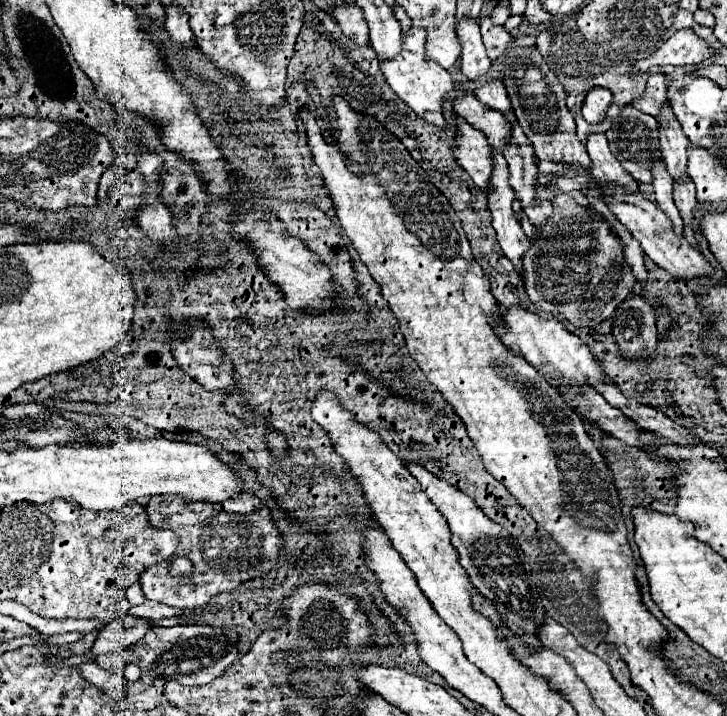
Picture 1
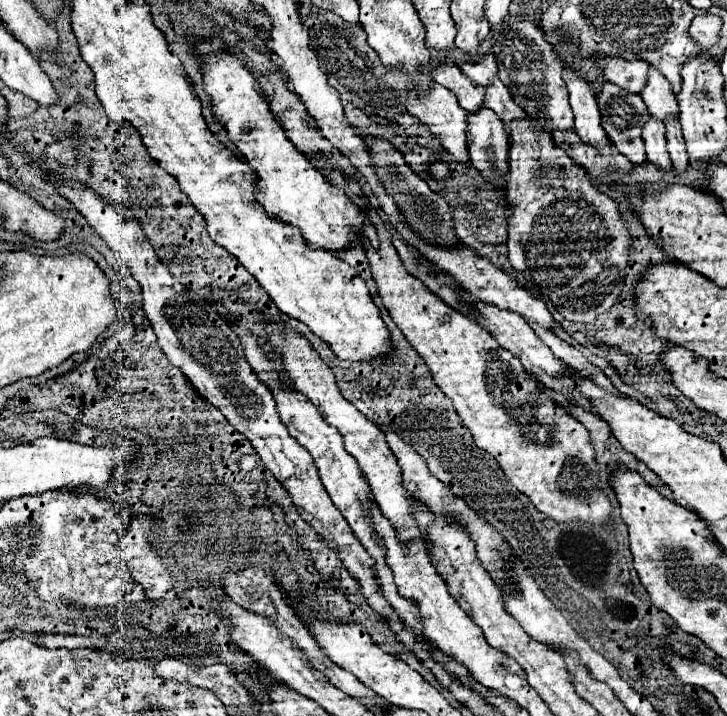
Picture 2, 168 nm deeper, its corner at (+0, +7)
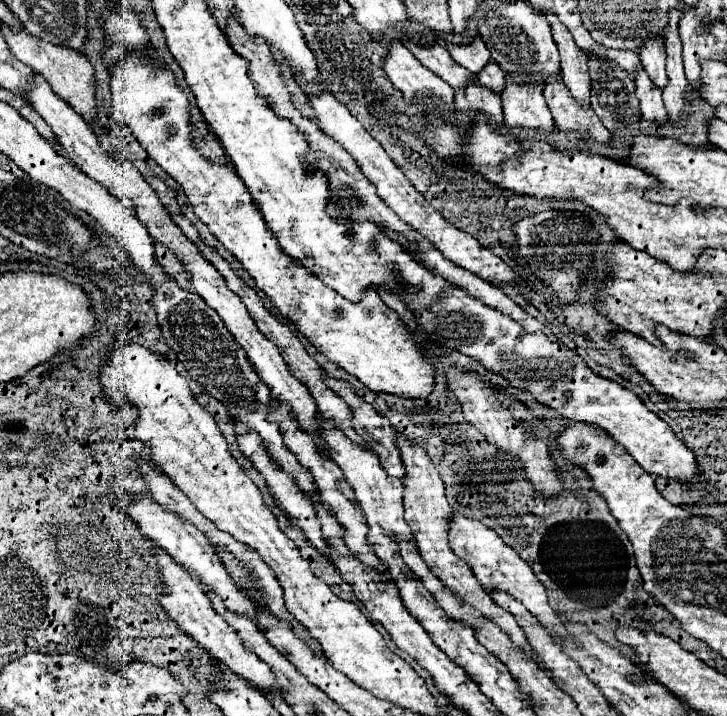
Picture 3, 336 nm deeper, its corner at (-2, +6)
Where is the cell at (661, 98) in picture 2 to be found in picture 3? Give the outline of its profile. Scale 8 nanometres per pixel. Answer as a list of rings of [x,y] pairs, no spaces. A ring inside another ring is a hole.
[[[647,40],[643,48],[639,48],[639,58],[655,82],[657,88],[665,88],[667,84],[667,74],[665,74],[665,42],[659,40]]]

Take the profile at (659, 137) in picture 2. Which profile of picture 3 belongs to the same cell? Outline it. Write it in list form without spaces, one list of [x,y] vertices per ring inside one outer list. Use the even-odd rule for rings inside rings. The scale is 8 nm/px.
[[[639,64],[637,76],[635,76],[635,94],[641,102],[641,114],[645,120],[655,120],[659,124],[667,122],[667,110],[661,100],[661,90],[651,84],[651,78],[647,72],[643,72],[643,66]]]

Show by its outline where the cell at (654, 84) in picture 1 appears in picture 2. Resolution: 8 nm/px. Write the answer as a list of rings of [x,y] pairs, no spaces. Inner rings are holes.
[[[601,59],[601,69],[605,77],[623,87],[625,91],[641,93],[647,83],[647,71],[649,63],[645,61],[625,61],[625,59]]]

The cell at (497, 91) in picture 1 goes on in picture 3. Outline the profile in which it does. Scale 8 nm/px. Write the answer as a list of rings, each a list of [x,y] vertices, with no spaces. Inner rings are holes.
[[[477,36],[471,44],[461,46],[461,44],[447,44],[447,50],[451,54],[451,58],[461,64],[463,68],[467,68],[469,72],[477,74],[487,62],[489,62],[489,50],[487,46],[481,42],[481,38]]]

